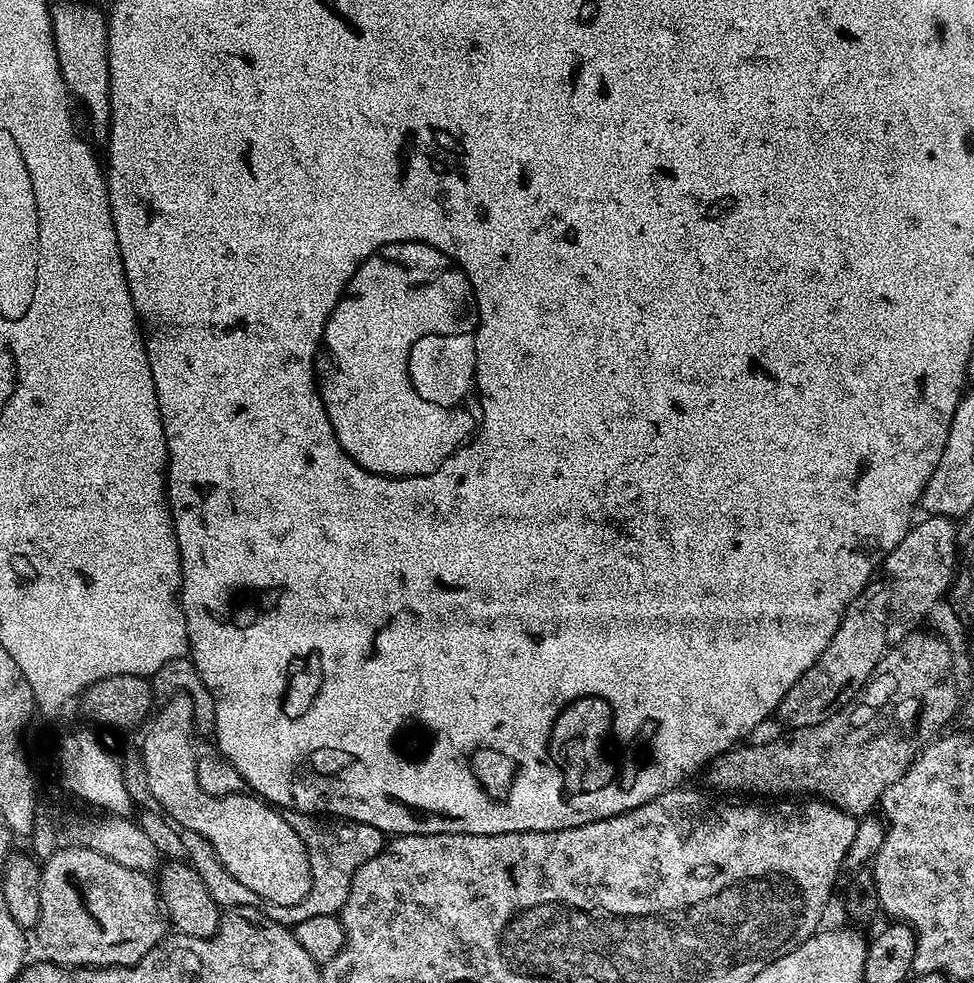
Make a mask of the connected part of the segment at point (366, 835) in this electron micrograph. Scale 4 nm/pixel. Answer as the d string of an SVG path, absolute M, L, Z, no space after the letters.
M291 810L285 811L283 815L286 822L292 824L294 830L303 835L305 850L308 851L308 861L310 862L312 885L301 904L278 906L269 900L263 901L263 915L269 916L271 920L279 924L295 926L306 922L306 918L318 918L339 913L350 894L350 886L356 871L366 862L370 862L370 858L374 858L378 853L384 851L385 833L378 831L374 826L359 824L353 820L317 818L307 812Z

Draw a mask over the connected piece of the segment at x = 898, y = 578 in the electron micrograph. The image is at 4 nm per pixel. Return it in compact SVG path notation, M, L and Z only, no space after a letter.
M928 514L923 518L924 520L920 521L919 519L916 523L913 523L906 537L898 542L898 546L890 552L882 565L883 572L886 572L892 584L891 588L889 582L890 608L895 616L922 616L926 610L932 608L932 604L934 604L932 600L944 596L954 582L954 571L952 572L952 569L955 569L956 562L950 559L950 550L942 550L942 516Z

